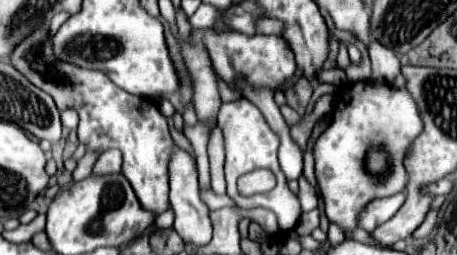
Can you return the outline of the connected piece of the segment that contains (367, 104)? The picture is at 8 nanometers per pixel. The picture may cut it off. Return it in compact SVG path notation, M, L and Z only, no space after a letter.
M358 81L344 95L342 103L336 103L328 129L314 145L314 159L326 217L350 239L348 233L358 229L360 213L370 201L406 189L408 171L404 159L412 141L424 131L424 123L416 101L406 89L376 81Z

